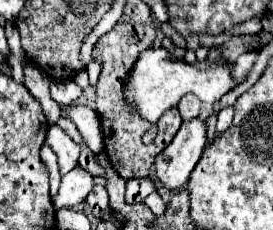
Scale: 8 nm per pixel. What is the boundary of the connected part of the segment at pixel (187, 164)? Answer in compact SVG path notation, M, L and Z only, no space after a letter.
M199 119L185 121L175 139L155 159L157 179L167 189L181 189L207 145L207 125Z

